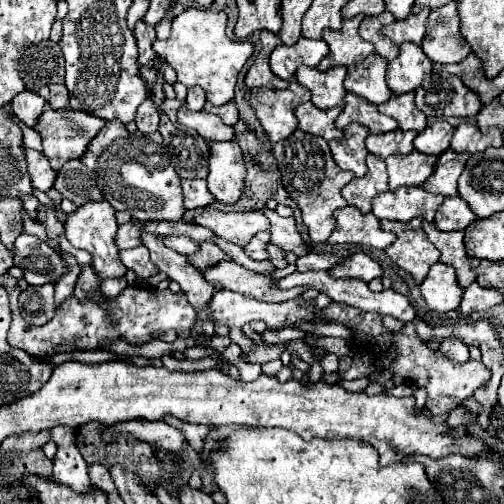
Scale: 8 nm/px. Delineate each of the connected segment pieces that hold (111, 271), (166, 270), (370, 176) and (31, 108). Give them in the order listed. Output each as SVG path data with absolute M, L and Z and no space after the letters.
M92 201L92 203L84 203L84 207L78 207L76 211L72 211L66 217L66 239L78 247L78 249L86 249L92 253L94 261L92 261L92 269L100 279L106 277L122 277L126 273L124 263L118 257L118 247L114 245L114 235L116 235L118 223L114 217L114 207L108 201Z
M134 219L132 223L138 227L142 243L150 249L150 259L158 267L158 271L168 275L172 281L180 283L182 291L186 291L186 295L188 295L188 301L198 309L198 323L196 323L196 327L192 327L192 335L194 337L198 337L198 335L212 337L214 327L208 321L206 305L208 305L208 301L210 301L210 297L214 293L214 287L200 275L200 271L196 267L192 267L188 263L188 257L168 249L162 243L162 237L146 233L142 229L142 227L146 227L146 221L136 221Z
M368 155L366 165L368 165L368 173L360 179L352 179L342 189L342 197L348 201L348 205L358 207L362 213L370 213L372 199L378 193L388 191L388 175L384 161L380 161L374 155Z
M24 89L20 95L16 95L16 99L12 99L12 111L28 125L34 127L36 119L40 117L40 113L46 107L46 99L40 97L38 93L32 93L28 89Z

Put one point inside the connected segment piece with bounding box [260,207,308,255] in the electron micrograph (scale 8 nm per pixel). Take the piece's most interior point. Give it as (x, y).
(283, 234)

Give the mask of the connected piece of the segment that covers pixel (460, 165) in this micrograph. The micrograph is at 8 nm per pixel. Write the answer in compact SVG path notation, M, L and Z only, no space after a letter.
M452 149L444 151L436 163L436 171L422 187L430 193L438 193L444 197L458 195L458 177L462 175L468 157L468 153L454 153Z

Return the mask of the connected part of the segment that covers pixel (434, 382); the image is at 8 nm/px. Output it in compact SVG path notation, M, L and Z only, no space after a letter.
M340 303L328 305L326 309L320 311L318 317L322 321L326 321L326 323L344 325L352 333L360 331L370 341L376 341L376 357L378 359L390 359L390 367L388 367L390 373L400 375L404 381L412 381L412 383L416 383L416 385L420 385L420 387L426 389L426 393L428 393L428 411L432 415L450 413L464 399L472 397L474 389L482 387L490 379L490 369L486 369L482 361L470 359L466 363L454 363L454 361L442 357L440 353L430 351L426 347L426 343L416 337L414 323L406 323L404 329L400 329L398 333L394 333L394 331L390 331L390 329L386 329L382 325L382 315L378 315L378 313L362 313L358 309L352 309L352 307L340 305Z

